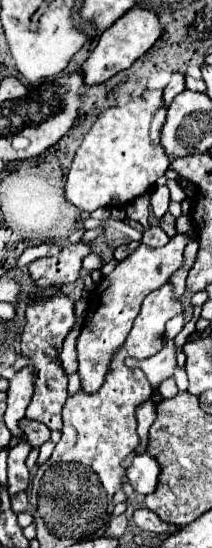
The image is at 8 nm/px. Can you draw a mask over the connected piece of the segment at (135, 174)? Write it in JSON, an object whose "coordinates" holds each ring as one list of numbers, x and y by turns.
{"coordinates":[[162,89,144,91,126,105,106,109,84,137,72,161,66,179,66,199,82,211,96,211,100,207,118,207,144,195,170,165,164,147,160,145,160,131,166,121,166,103]]}

